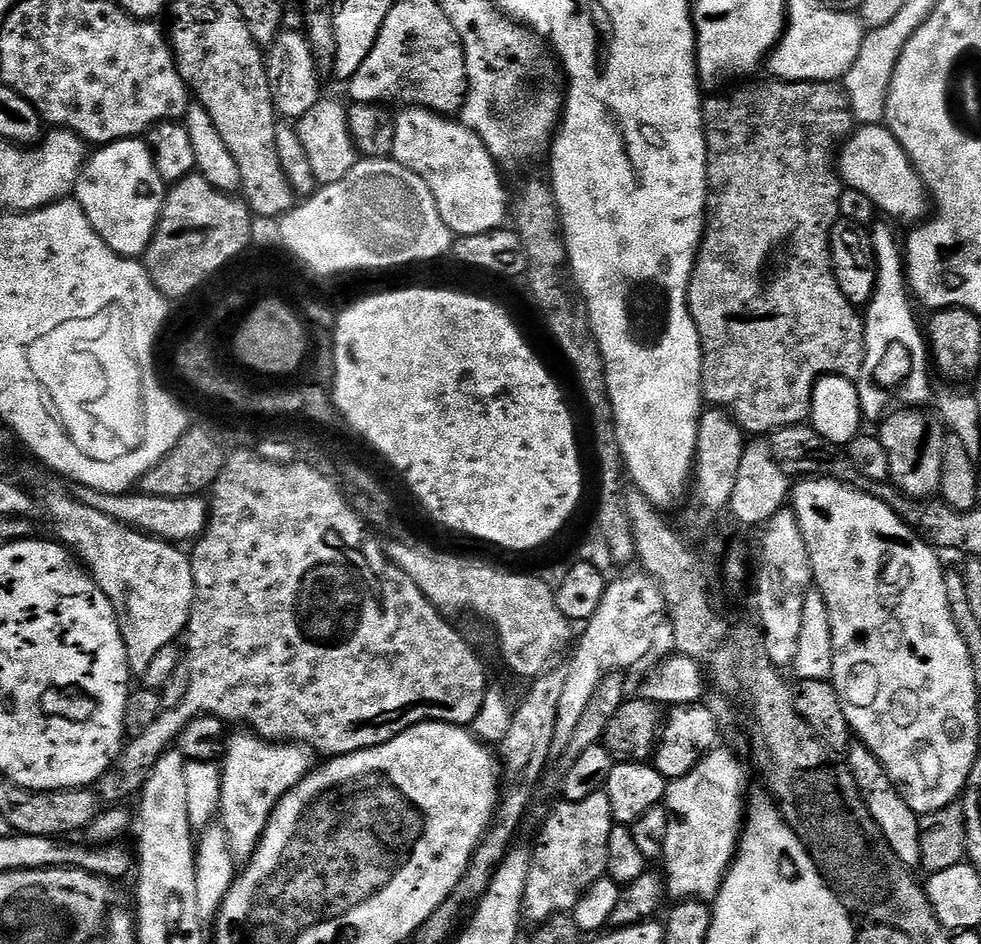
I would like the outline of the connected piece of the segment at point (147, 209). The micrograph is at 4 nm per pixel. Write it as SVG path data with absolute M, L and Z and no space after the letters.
M143 139L115 140L87 157L76 180L74 199L82 206L90 226L119 256L143 257L160 221L166 185L152 161L151 147Z

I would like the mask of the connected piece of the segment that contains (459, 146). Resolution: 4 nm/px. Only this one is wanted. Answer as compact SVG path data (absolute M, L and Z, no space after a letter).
M408 106L396 116L394 150L391 159L414 170L430 186L442 222L457 237L486 234L509 219L508 196L500 181L498 162L486 150L479 134L456 118L432 112L429 108Z

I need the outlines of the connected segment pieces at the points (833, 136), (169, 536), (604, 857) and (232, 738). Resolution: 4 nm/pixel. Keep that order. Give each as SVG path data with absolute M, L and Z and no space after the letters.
M767 78L761 84L748 84L736 86L733 92L725 91L723 94L712 94L704 100L704 137L708 143L708 215L704 226L704 241L700 243L700 253L696 256L696 268L692 272L690 286L688 287L688 305L690 306L690 314L694 318L694 322L698 326L700 341L702 342L702 390L704 391L704 399L709 405L719 406L723 411L727 412L739 428L744 429L748 434L771 434L785 428L786 426L794 426L795 424L805 423L809 419L812 411L812 391L822 376L841 376L847 380L859 381L862 374L862 366L864 365L864 317L858 311L858 308L850 303L846 295L839 288L839 282L836 280L835 270L832 268L831 260L831 234L834 223L840 216L840 193L842 191L842 181L837 171L837 161L834 159L834 153L837 151L838 145L846 141L853 135L854 121L852 118L852 107L848 101L848 96L844 92L843 87L839 83L823 80L822 82L798 82L791 84L789 80L778 80L775 78Z
M69 483L67 487L67 495L72 496L82 506L90 506L93 510L102 510L102 514L110 514L110 518L122 522L127 528L134 528L138 532L169 542L184 542L180 540L195 542L200 539L200 535L208 524L210 504L203 495L158 497L149 496L139 490L110 494L109 492L99 492L90 486L82 486L81 484Z
M607 791L590 794L590 798L582 798L582 802L564 800L548 816L548 821L540 828L540 837L532 848L530 862L530 878L526 878L526 894L524 895L524 920L539 926L552 916L571 913L580 901L580 896L594 882L598 882L608 871L608 851L610 850L610 830L614 827L610 798Z
M251 730L229 735L220 769L219 823L228 835L228 848L237 861L251 860L278 802L314 767L313 753L295 742L263 740Z

